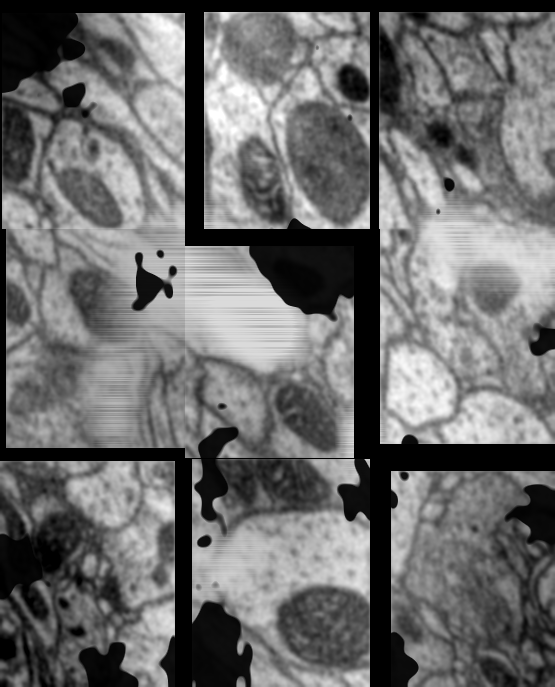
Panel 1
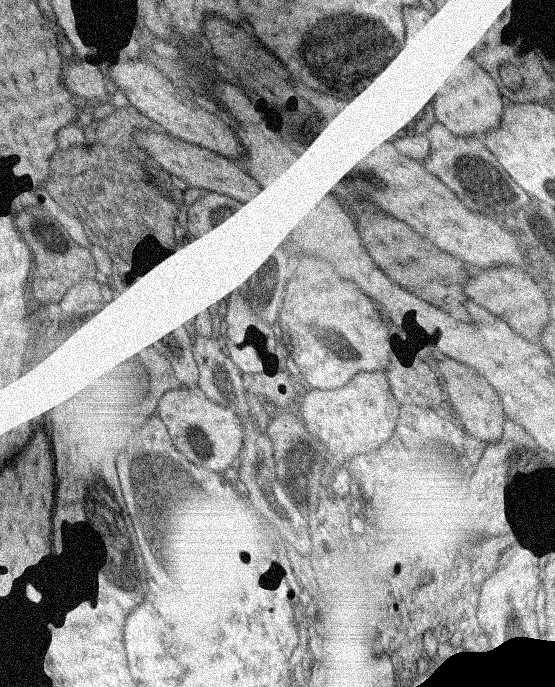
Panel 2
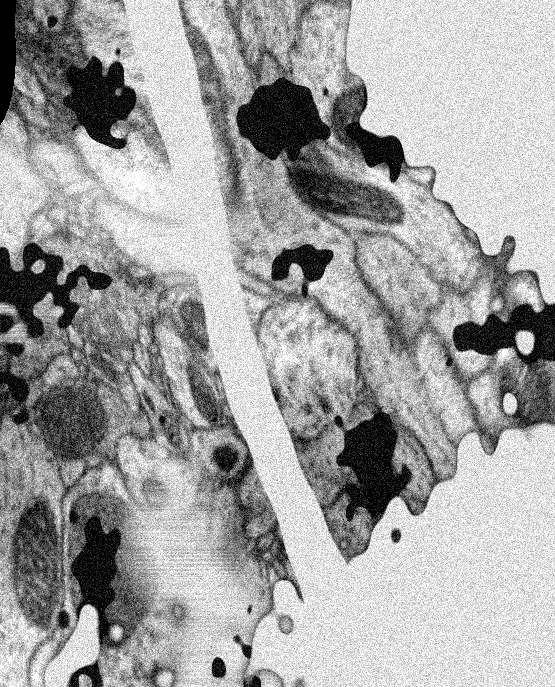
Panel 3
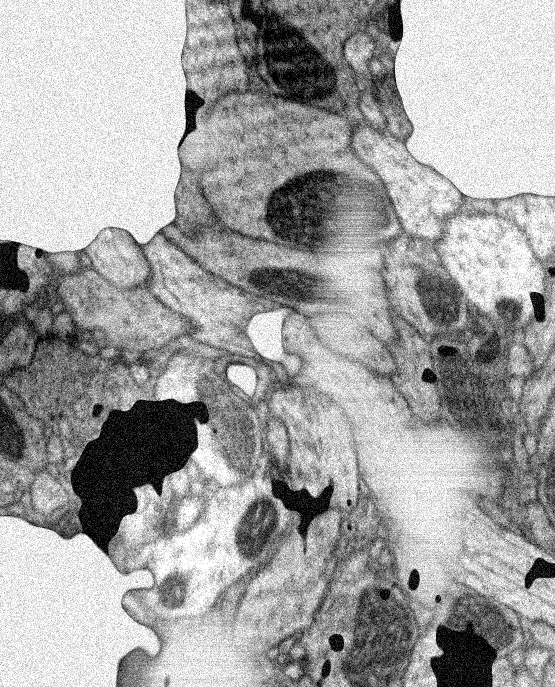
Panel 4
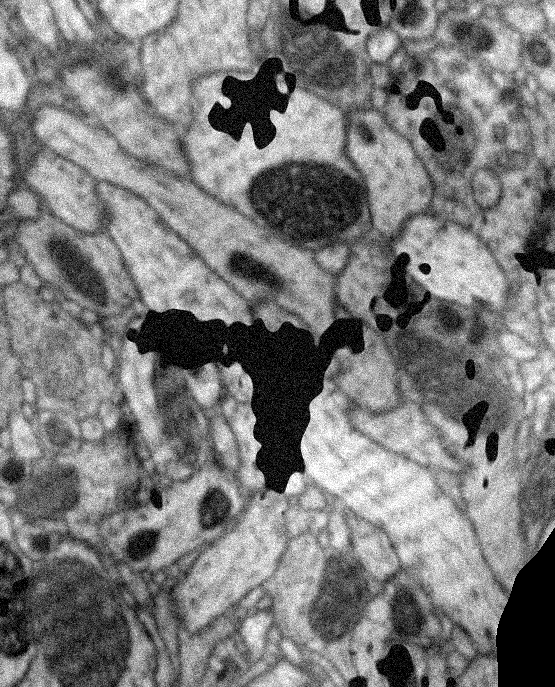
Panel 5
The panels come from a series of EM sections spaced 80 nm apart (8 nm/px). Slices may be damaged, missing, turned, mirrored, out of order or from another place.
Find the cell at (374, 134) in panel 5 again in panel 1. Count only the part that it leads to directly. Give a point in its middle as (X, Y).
(421, 389)

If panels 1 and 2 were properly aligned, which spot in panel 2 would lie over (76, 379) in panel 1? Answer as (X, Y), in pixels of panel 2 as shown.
(482, 546)

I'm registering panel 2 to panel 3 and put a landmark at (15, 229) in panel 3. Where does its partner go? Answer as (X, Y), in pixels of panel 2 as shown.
(35, 144)

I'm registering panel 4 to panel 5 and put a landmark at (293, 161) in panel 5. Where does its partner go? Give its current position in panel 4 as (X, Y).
(299, 177)

